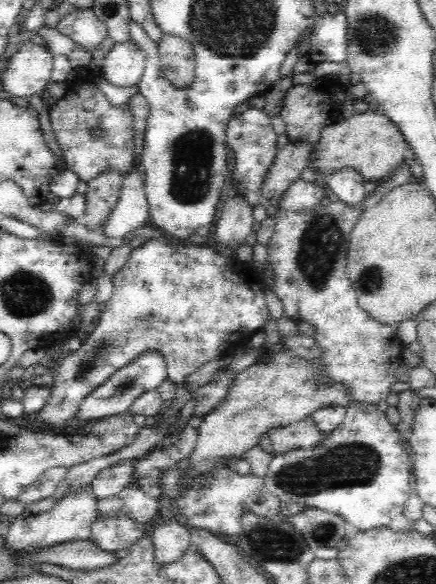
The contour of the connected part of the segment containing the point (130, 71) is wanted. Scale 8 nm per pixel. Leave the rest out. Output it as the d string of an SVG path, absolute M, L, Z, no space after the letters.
M130 37L122 43L114 44L105 62L100 65L99 76L119 87L132 87L142 80L146 67L146 52Z

